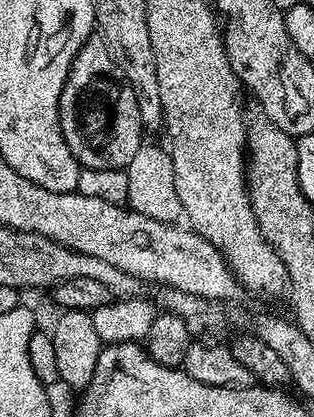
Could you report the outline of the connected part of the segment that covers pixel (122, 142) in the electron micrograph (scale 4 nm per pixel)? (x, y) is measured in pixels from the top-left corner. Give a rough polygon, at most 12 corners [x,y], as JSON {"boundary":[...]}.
{"boundary":[[96,34],[60,94],[82,168],[126,169],[144,144],[136,94]]}

